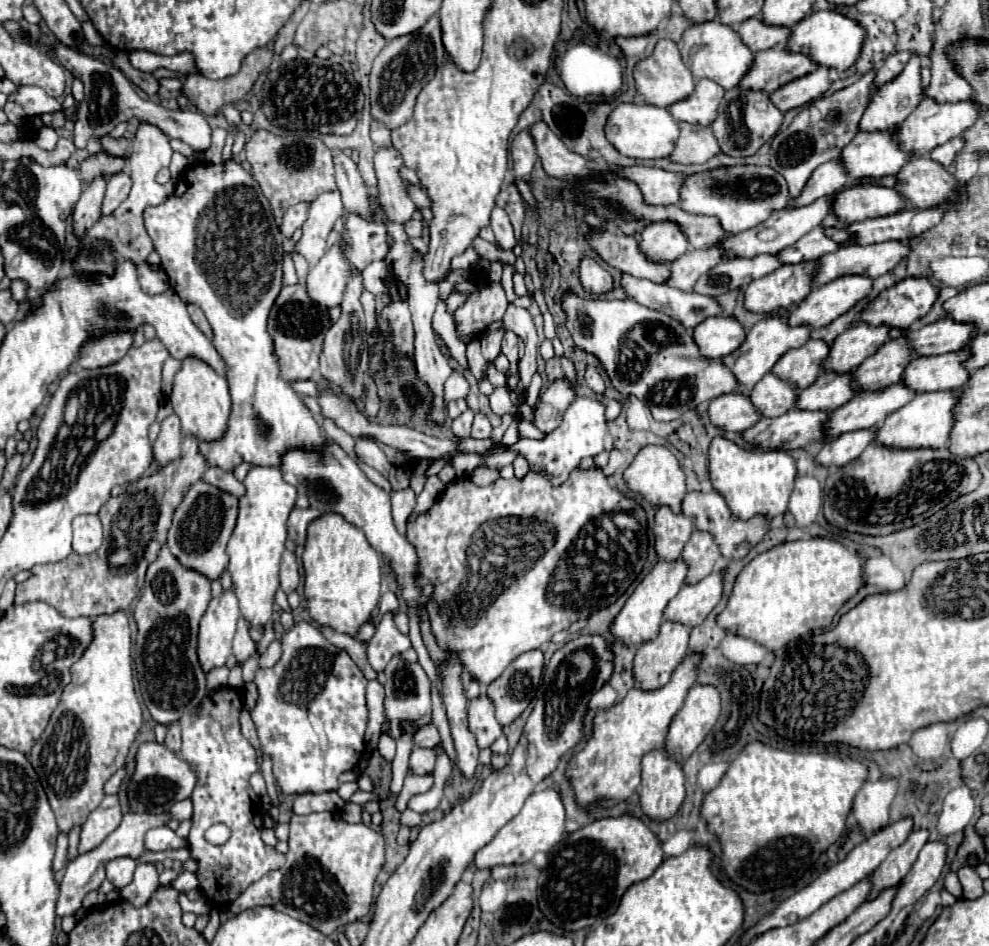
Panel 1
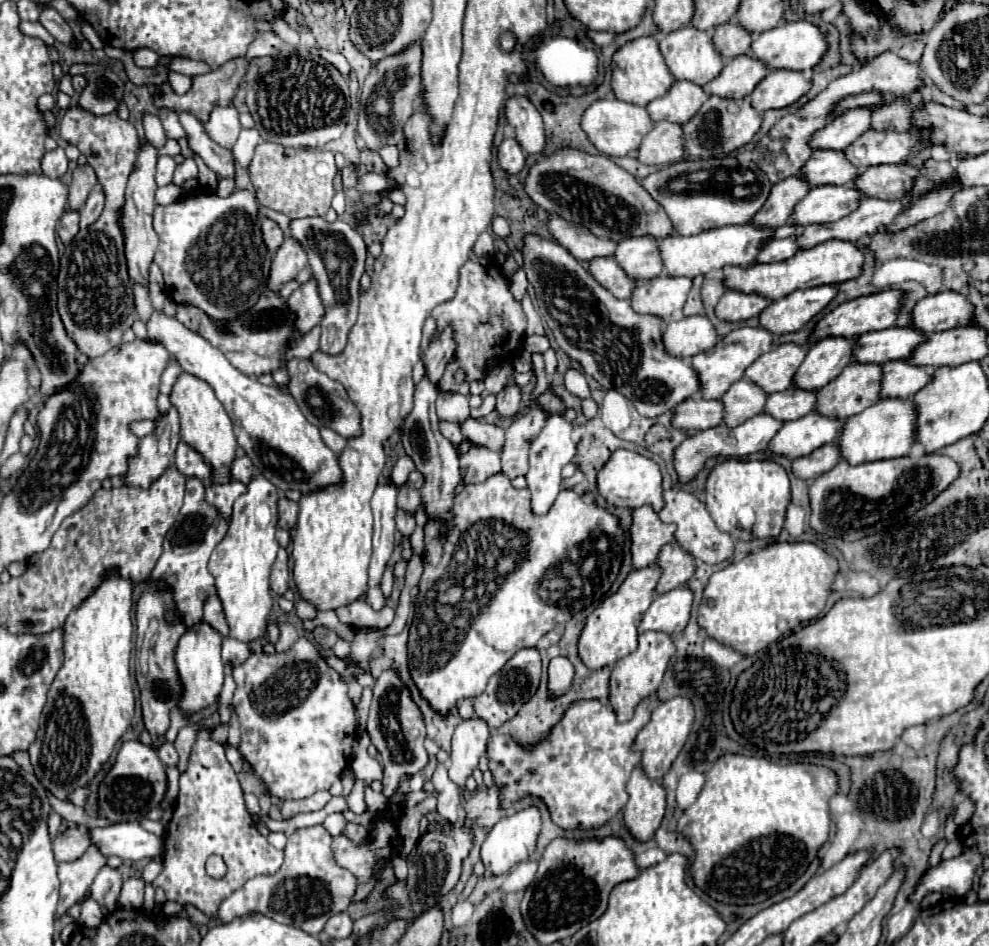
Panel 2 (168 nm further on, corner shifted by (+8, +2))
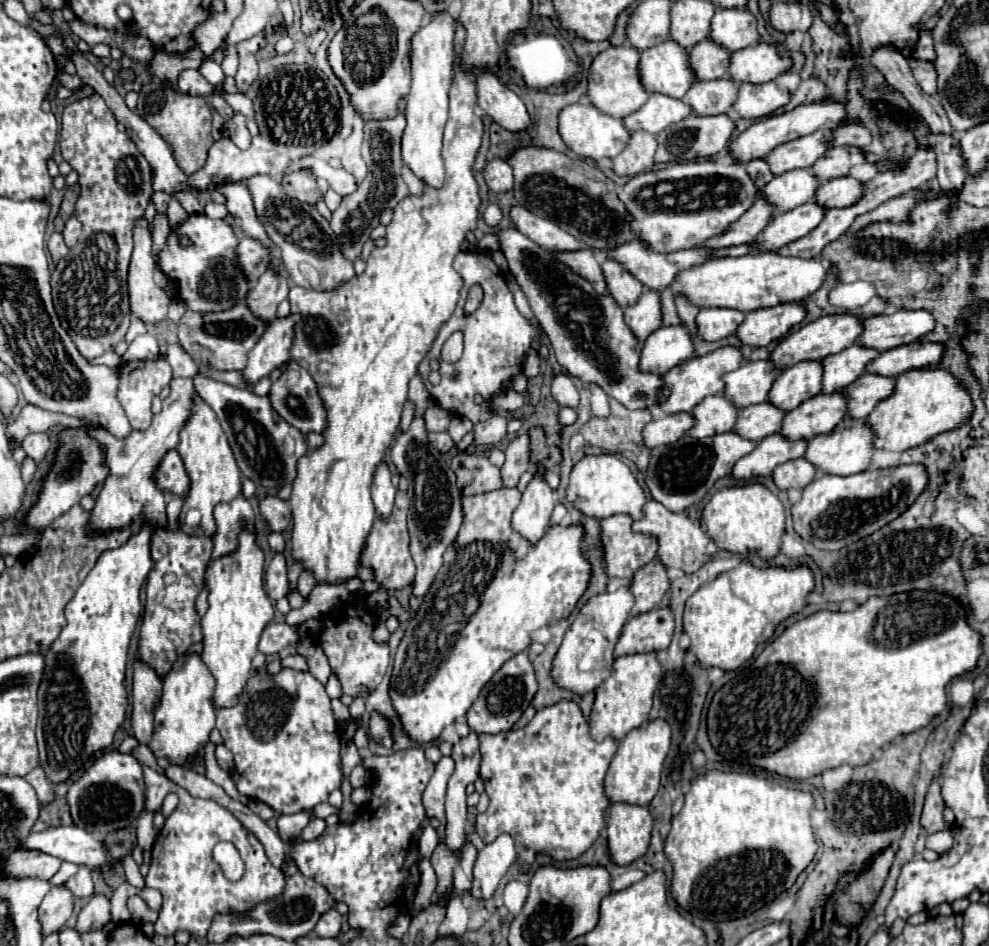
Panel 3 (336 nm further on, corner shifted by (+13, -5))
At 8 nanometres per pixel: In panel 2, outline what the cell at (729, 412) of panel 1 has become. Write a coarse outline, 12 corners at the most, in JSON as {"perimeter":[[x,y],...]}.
{"perimeter":[[689,397],[675,409],[671,425],[703,431],[719,425],[719,401]]}

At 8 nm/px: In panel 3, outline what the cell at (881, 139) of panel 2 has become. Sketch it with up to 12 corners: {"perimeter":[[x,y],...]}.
{"perimeter":[[836,146],[816,160],[820,180],[848,176],[852,166],[866,164],[864,150]]}

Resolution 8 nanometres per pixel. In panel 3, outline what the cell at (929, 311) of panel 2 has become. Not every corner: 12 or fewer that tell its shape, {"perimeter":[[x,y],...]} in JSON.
{"perimeter":[[926,310],[866,318],[862,346],[884,350],[922,340],[936,318]]}

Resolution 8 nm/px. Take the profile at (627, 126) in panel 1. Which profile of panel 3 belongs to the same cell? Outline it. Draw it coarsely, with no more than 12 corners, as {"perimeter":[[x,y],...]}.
{"perimeter":[[592,104],[560,112],[560,136],[580,158],[614,158],[630,142],[622,120]]}

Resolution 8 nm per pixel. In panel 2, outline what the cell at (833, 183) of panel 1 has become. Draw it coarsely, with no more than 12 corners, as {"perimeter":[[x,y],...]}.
{"perimeter":[[799,175],[775,183],[751,225],[775,229],[809,189]]}

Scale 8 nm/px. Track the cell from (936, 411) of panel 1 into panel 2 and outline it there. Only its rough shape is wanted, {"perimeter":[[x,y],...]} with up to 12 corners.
{"perimeter":[[881,399],[845,419],[841,457],[859,465],[907,455],[909,399]]}

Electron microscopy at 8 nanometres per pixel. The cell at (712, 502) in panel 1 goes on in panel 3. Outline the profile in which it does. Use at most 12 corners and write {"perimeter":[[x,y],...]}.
{"perimeter":[[648,500],[634,532],[658,538],[668,568],[696,572],[714,556],[710,538],[686,512]]}

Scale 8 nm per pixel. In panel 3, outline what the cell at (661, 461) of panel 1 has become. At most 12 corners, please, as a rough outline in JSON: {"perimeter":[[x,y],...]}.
{"perimeter":[[614,454],[584,456],[566,496],[582,514],[642,518],[646,494]]}

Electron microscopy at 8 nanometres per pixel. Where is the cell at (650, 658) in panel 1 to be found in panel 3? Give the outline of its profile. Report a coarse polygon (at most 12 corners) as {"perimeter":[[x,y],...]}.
{"perimeter":[[656,652],[616,658],[596,688],[590,734],[622,740],[648,722]]}

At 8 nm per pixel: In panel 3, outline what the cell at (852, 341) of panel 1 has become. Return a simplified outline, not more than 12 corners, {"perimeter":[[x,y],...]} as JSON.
{"perimeter":[[822,360],[782,370],[768,402],[786,412],[822,390]]}

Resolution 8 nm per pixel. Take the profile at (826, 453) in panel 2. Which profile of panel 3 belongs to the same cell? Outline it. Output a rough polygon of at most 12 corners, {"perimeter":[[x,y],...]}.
{"perimeter":[[806,458],[780,464],[774,484],[780,490],[806,488],[818,474]]}

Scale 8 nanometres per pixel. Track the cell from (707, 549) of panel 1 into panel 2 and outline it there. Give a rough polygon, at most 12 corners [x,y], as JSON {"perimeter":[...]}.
{"perimeter":[[675,541],[663,545],[655,593],[685,585],[693,557]]}

